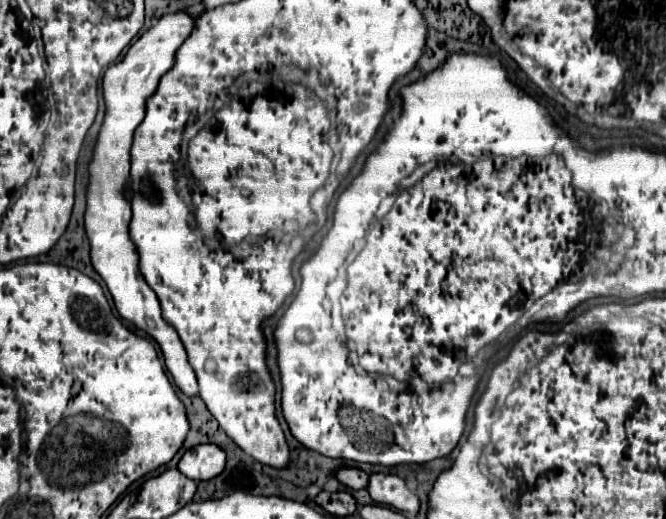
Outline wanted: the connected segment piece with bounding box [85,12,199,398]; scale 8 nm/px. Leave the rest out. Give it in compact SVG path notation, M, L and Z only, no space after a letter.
M185 12L165 14L147 32L141 34L137 42L131 44L121 62L109 66L103 74L103 100L105 100L105 120L97 134L93 146L93 156L89 160L89 184L87 184L87 210L85 210L85 232L91 246L91 264L97 274L107 284L119 316L131 322L137 330L151 336L165 358L165 366L173 376L177 388L193 398L197 396L197 378L187 362L185 348L163 316L155 292L147 286L137 266L137 252L129 240L129 220L131 204L125 196L125 186L129 180L129 150L133 144L133 134L145 116L145 100L155 92L163 72L175 62L175 50L191 34L193 18Z

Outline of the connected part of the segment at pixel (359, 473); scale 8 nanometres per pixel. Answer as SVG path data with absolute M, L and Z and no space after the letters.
M343 466L335 472L335 478L345 484L347 488L351 490L361 490L367 486L367 480L369 480L369 474L363 472L361 468L353 468L353 466Z

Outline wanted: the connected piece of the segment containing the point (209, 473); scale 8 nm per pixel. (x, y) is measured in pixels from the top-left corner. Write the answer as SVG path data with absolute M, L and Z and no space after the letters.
M199 444L183 454L177 468L191 480L209 480L223 472L225 452L217 444Z

